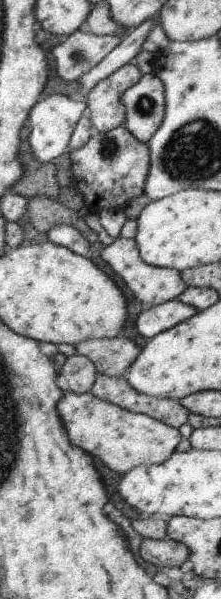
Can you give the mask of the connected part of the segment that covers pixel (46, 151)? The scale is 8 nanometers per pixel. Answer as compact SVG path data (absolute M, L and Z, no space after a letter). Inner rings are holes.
M52 94L37 101L29 111L28 125L32 127L28 137L30 151L41 162L49 162L61 153L68 151L68 142L77 121L83 113L86 113L86 104L73 95Z

